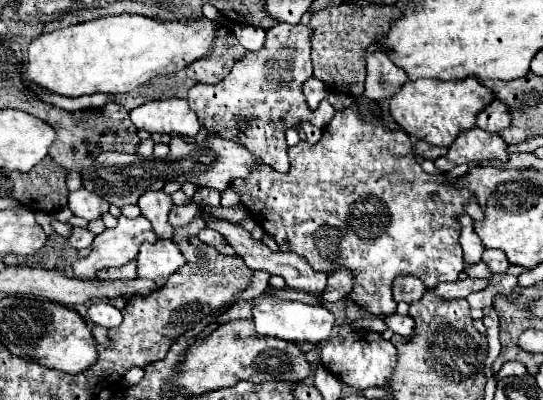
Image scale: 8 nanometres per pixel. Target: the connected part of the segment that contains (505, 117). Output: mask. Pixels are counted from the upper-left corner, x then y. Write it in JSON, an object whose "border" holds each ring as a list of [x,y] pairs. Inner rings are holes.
{"border":[[[494,99],[478,115],[478,127],[484,129],[484,131],[490,131],[490,133],[498,133],[498,131],[510,127],[510,121],[512,121],[512,115],[508,113],[508,107],[498,99]]]}

